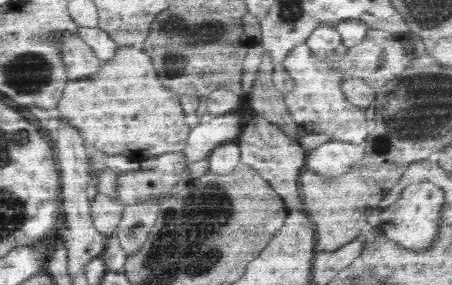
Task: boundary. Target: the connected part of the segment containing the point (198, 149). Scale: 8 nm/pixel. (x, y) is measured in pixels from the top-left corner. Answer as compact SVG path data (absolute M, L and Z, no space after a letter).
M231 110L205 124L197 124L191 130L187 146L185 146L187 162L203 160L215 148L215 144L233 140L239 134L239 128L241 128L241 112L239 110Z

